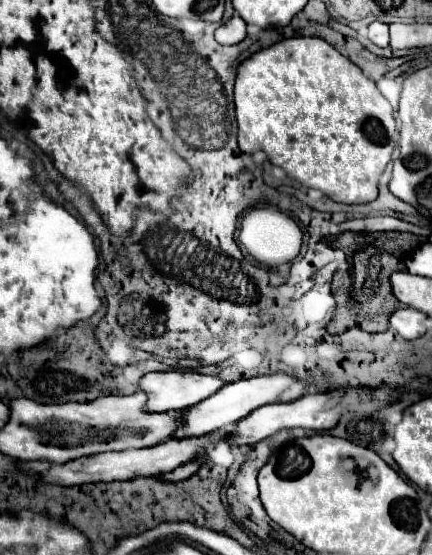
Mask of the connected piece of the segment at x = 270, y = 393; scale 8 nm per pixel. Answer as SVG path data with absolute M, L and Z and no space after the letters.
M274 373L274 375L262 375L262 377L252 377L252 379L242 379L242 381L234 381L224 385L220 391L216 391L212 397L184 409L182 413L182 427L176 429L170 437L172 439L186 439L186 437L202 437L202 435L210 435L216 429L228 431L232 429L232 425L248 415L252 409L258 409L262 405L268 403L288 403L294 401L298 397L302 397L306 391L306 383L292 379L286 373Z

